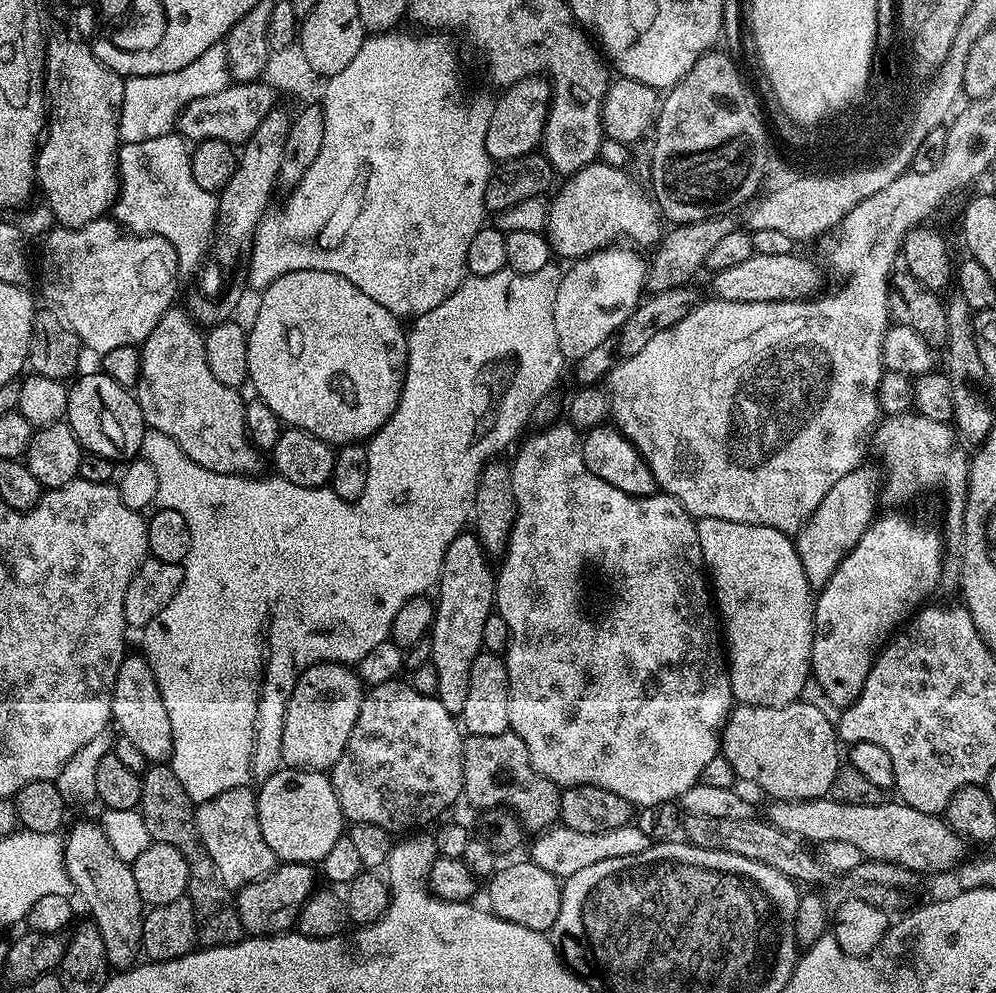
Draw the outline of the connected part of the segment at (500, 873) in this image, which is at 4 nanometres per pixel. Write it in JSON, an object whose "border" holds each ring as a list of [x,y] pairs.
{"border":[[[524,858],[521,864],[508,864],[503,868],[504,865],[493,872],[487,881],[487,907],[492,915],[506,922],[514,922],[518,926],[526,926],[526,930],[551,933],[554,922],[558,922],[561,881],[528,858]]]}

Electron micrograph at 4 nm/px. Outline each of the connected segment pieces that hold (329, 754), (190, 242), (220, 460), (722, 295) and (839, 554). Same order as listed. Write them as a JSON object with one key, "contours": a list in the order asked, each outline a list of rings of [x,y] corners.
{"contours":[[[[349,665],[310,666],[298,678],[288,699],[282,726],[281,761],[289,768],[305,768],[308,772],[331,770],[338,758],[342,758],[342,750],[346,750],[365,691],[359,675]]],[[[172,139],[121,143],[120,193],[116,196],[114,219],[121,229],[135,235],[166,238],[174,246],[181,273],[195,273],[214,244],[218,200],[194,182],[188,165],[189,145],[183,139]]],[[[179,306],[169,308],[166,314],[162,314],[158,326],[154,326],[143,344],[139,345],[139,350],[140,377],[134,395],[144,415],[145,425],[151,431],[174,438],[180,449],[194,462],[206,466],[206,470],[231,476],[252,476],[259,473],[262,456],[248,441],[248,431],[244,425],[245,397],[240,397],[241,393],[237,389],[222,386],[222,382],[214,378],[214,373],[206,363],[204,332],[191,315],[185,309],[183,312]]],[[[756,254],[739,266],[729,266],[727,270],[715,273],[711,279],[711,295],[726,302],[806,300],[815,297],[824,284],[823,274],[799,254]]],[[[861,466],[848,472],[846,478],[838,478],[838,482],[834,482],[818,510],[814,510],[808,523],[794,536],[798,556],[802,558],[802,568],[806,570],[808,585],[812,589],[824,588],[834,570],[838,570],[842,558],[858,546],[862,534],[866,534],[872,521],[877,519],[876,503],[881,503],[881,500],[882,472],[879,467]]]]}

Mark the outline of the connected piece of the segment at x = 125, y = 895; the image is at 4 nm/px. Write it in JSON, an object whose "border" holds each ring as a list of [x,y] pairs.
{"border":[[[95,819],[80,820],[72,829],[67,829],[64,842],[64,869],[72,883],[75,895],[84,899],[92,911],[91,923],[98,926],[102,942],[106,942],[106,958],[113,969],[133,967],[142,956],[142,922],[146,905],[140,899],[138,886],[134,883],[131,867],[114,854],[110,838]]]}

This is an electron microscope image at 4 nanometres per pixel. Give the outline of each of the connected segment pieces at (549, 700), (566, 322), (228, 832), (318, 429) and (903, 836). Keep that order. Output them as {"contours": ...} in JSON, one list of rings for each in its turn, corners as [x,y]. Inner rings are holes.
{"contours":[[[[556,422],[536,431],[540,432],[534,433],[528,441],[525,439],[515,449],[516,461],[510,464],[516,521],[508,536],[508,550],[502,556],[504,565],[498,568],[496,576],[494,608],[502,618],[506,618],[508,627],[508,727],[518,734],[518,738],[522,738],[522,742],[526,742],[534,770],[550,778],[550,782],[560,785],[561,789],[579,784],[602,786],[602,790],[610,790],[626,798],[633,806],[640,807],[641,804],[649,809],[679,801],[680,796],[690,790],[690,786],[700,783],[702,770],[706,770],[710,758],[720,752],[720,734],[734,707],[726,652],[722,647],[722,632],[718,627],[718,612],[709,588],[702,546],[698,542],[696,520],[675,496],[622,494],[622,490],[614,490],[610,482],[602,482],[602,478],[590,474],[590,470],[586,470],[586,458],[582,458],[581,433],[571,424]]],[[[609,246],[591,252],[583,256],[581,260],[571,265],[569,272],[565,271],[560,277],[560,285],[554,298],[554,330],[558,334],[558,346],[562,350],[565,361],[575,362],[586,358],[594,346],[602,346],[606,338],[616,335],[616,331],[634,314],[639,306],[642,297],[646,292],[646,277],[648,275],[648,264],[643,260],[637,249],[620,248],[621,246]]],[[[252,788],[226,790],[199,805],[196,808],[196,825],[226,887],[239,890],[245,884],[260,880],[275,871],[278,861],[274,850],[266,846],[266,838],[262,838],[262,830],[258,826],[256,792]]],[[[298,270],[278,278],[268,288],[263,289],[260,300],[260,309],[256,312],[256,321],[248,332],[248,379],[251,387],[256,387],[255,395],[278,414],[278,418],[285,425],[300,428],[316,435],[331,446],[343,446],[367,441],[379,428],[394,414],[400,401],[400,391],[404,385],[404,370],[406,356],[402,351],[408,347],[408,338],[405,329],[400,329],[401,321],[388,312],[374,298],[362,294],[358,286],[346,282],[338,274],[330,274],[320,270]]],[[[831,798],[772,800],[766,819],[778,830],[804,842],[851,842],[869,860],[885,860],[906,866],[917,874],[922,871],[951,873],[965,859],[965,841],[948,825],[947,820],[931,811],[908,804],[885,802],[874,806],[854,806]]]]}

